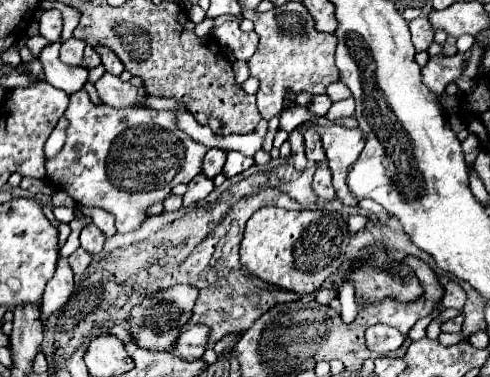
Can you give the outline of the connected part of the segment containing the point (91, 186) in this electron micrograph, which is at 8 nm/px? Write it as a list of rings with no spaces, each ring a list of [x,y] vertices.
[[[79,90],[77,94],[71,96],[71,104],[69,104],[69,108],[65,110],[65,118],[67,118],[67,122],[69,122],[65,146],[61,148],[59,154],[55,154],[53,158],[47,160],[47,178],[49,178],[51,182],[55,182],[57,186],[61,186],[75,202],[85,204],[85,206],[97,206],[97,208],[103,208],[103,210],[107,210],[109,214],[113,214],[119,232],[131,232],[131,230],[139,228],[139,224],[147,218],[147,216],[145,216],[145,210],[147,210],[151,204],[155,204],[155,202],[167,198],[173,186],[177,186],[177,184],[189,184],[189,182],[191,182],[197,174],[201,174],[201,170],[203,170],[203,158],[205,158],[207,148],[201,146],[201,144],[197,144],[197,142],[193,142],[193,140],[177,126],[177,120],[175,120],[173,110],[163,110],[163,112],[159,112],[159,110],[149,110],[149,108],[125,108],[125,110],[115,110],[115,108],[111,108],[111,106],[105,106],[105,104],[95,106],[95,104],[91,104],[89,94],[87,94],[85,90]]]

